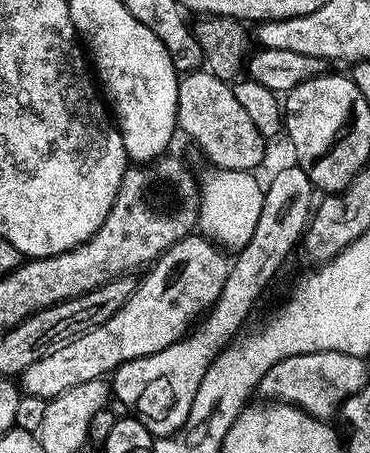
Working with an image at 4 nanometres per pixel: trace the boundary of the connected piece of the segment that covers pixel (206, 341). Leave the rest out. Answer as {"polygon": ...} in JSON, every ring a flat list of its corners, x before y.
{"polygon":[[290,165,283,168,267,183,263,213,259,213,259,225,255,225,251,241,247,241,247,245,243,245,240,251,232,256,223,293,219,293,204,322,190,330,184,339,167,345,167,349,159,349,159,353,127,361,112,372,112,398,116,402,118,399,123,406,130,407,133,410,130,412,144,421,155,437,174,435,187,421,193,408,195,393,199,393,199,385,208,373,209,366,238,338,237,330,248,321,253,306,268,289,269,282,280,273,285,258,293,251,293,246,302,242,315,207,313,195,315,196,313,182,309,180,307,173,303,173,301,167]]}

